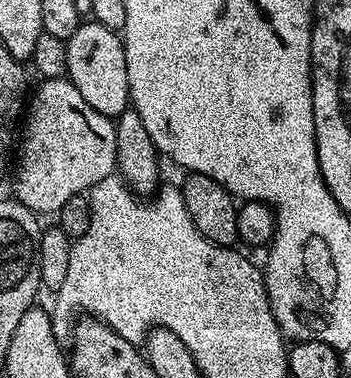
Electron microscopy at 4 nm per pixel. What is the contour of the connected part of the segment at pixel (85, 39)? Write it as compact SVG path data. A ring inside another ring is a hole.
M82 22L67 41L67 79L83 94L83 101L99 114L120 116L131 104L122 37L102 24Z

